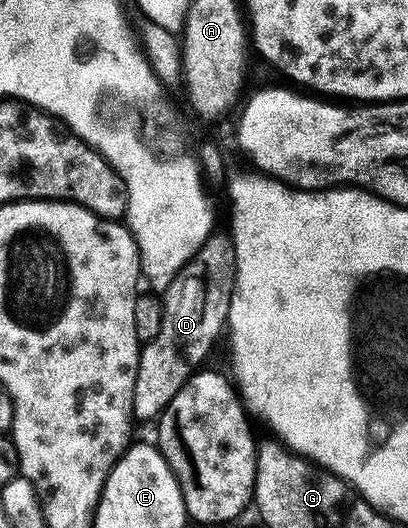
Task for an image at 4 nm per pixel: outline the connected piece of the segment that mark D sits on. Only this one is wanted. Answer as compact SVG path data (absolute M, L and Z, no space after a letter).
M214 235L205 241L197 252L177 273L175 280L163 290L163 327L153 341L146 341L141 346L141 358L135 375L135 395L133 396L133 416L138 422L160 418L161 412L175 399L179 387L187 383L192 373L198 372L206 364L205 356L213 349L217 336L222 336L229 319L229 304L233 294L233 277L237 274L237 260L232 240L228 236Z

